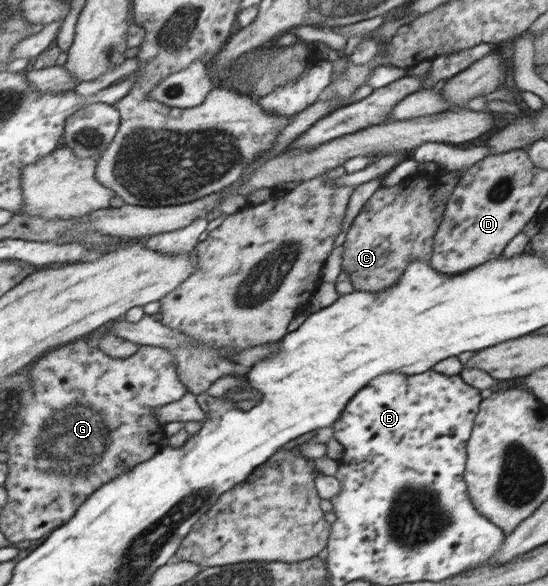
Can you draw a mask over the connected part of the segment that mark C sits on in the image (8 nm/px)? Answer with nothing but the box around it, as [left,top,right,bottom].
[342,171,443,292]

